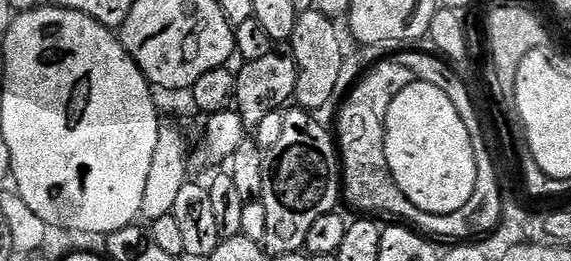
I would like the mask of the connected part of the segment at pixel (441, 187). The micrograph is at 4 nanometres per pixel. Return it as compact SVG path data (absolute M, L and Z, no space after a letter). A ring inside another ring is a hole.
M414 80L407 90L395 94L395 102L391 102L385 119L385 149L387 166L391 166L399 190L403 190L419 210L446 216L467 206L471 194L475 194L477 167L471 134L467 134L455 102L451 102L439 86Z

